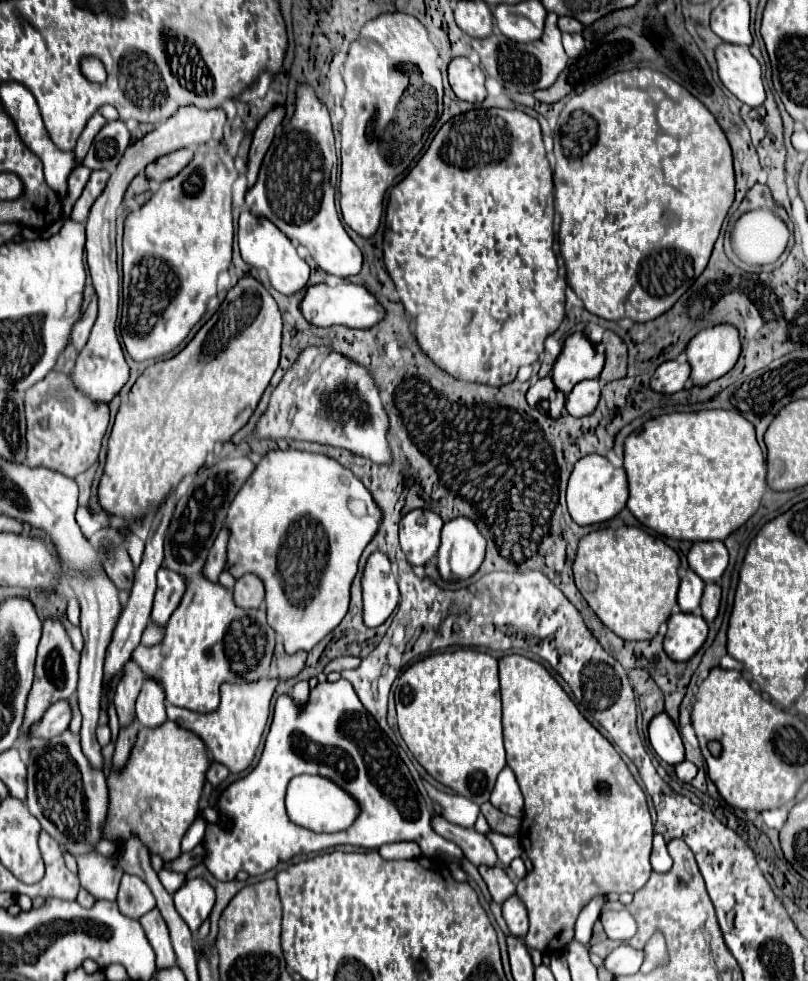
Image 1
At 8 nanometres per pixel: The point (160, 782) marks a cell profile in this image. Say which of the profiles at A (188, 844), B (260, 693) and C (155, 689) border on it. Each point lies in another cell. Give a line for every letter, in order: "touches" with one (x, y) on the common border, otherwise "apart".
A: touches (185, 833)
B: touches (195, 735)
C: touches (154, 728)

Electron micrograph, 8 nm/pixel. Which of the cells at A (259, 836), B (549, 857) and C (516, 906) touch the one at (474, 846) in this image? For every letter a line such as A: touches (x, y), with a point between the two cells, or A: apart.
A: touches (446, 838)
B: apart
C: apart

